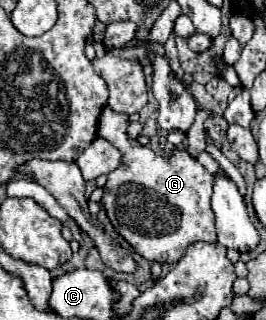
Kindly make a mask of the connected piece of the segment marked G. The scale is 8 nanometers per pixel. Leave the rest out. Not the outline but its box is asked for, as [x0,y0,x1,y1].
[97,105,215,263]

